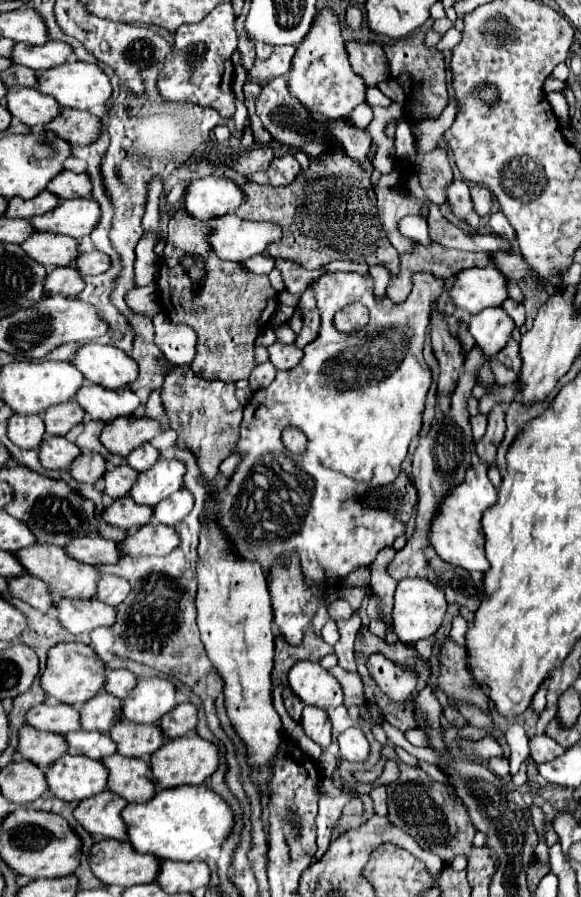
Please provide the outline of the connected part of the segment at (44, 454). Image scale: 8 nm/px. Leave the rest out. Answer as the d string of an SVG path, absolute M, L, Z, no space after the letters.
M45 436L39 446L41 464L49 470L69 468L79 454L81 454L79 446L69 442L65 436Z

